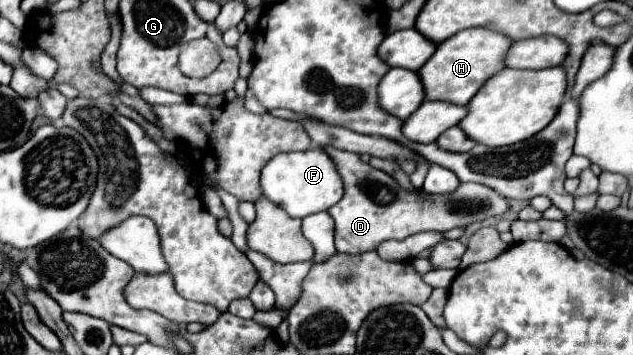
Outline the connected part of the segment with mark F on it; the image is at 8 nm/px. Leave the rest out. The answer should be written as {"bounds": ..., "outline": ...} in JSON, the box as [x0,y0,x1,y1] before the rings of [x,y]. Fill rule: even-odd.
{"bounds":[260,148,344,218],"outline":[[[312,148],[306,152],[284,152],[274,156],[264,166],[260,184],[262,184],[264,196],[276,202],[278,206],[284,206],[284,210],[288,210],[288,214],[292,214],[294,218],[328,210],[344,196],[344,184],[336,170],[336,164],[320,148]]]}

